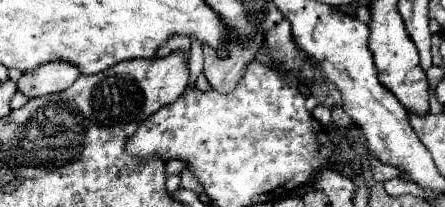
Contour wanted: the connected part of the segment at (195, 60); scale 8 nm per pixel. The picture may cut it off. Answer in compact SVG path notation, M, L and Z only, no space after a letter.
M191 37L191 47L189 52L189 70L190 70L190 78L188 87L195 86L196 79L203 71L204 57L202 45L200 42Z

